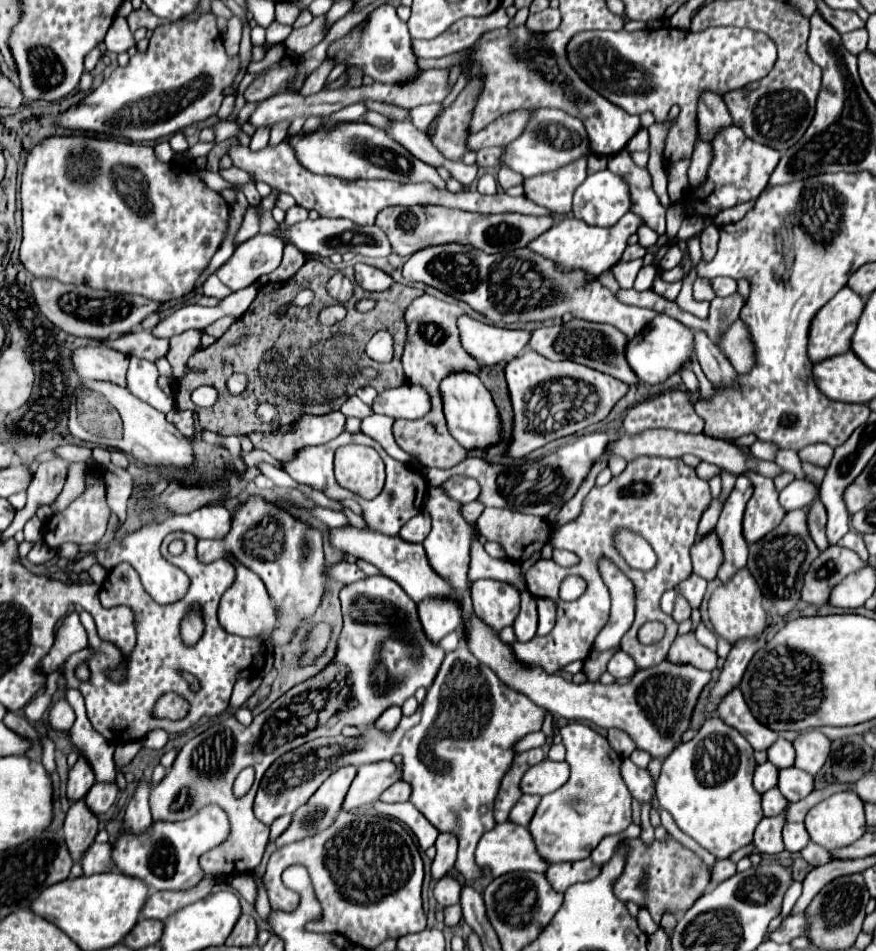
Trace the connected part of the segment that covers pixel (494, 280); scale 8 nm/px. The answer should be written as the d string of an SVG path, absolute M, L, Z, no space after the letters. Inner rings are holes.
M459 243L427 247L411 255L403 267L403 277L411 283L425 283L443 291L445 295L465 301L491 323L545 321L573 313L577 319L609 323L627 337L635 337L657 315L651 309L631 307L617 301L617 297L599 281L591 283L591 287L579 287L579 275L559 275L559 271L555 271L547 259L527 249L487 255Z

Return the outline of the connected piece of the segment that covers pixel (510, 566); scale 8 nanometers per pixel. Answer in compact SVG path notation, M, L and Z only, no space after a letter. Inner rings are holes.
M479 535L471 543L471 560L468 571L469 584L483 578L510 583L520 592L526 589L526 580L521 575L521 564L507 558L493 558L479 543Z

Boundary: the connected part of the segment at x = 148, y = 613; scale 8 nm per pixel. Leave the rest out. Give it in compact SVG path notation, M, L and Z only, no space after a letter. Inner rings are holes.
M169 533L163 543L161 543L161 555L169 563L177 565L191 577L191 589L185 595L185 599L171 603L171 605L159 605L153 599L149 599L147 591L141 585L141 579L137 571L129 563L119 563L115 569L111 569L109 577L101 585L99 599L103 607L115 607L115 605L129 605L135 607L137 615L137 645L131 651L129 657L115 653L114 644L101 640L97 634L93 617L87 611L81 611L81 623L89 635L89 649L77 651L67 657L63 663L63 675L65 675L65 687L67 689L77 689L81 691L85 705L87 705L87 715L91 725L103 733L113 745L123 745L127 741L139 741L147 733L155 729L163 729L169 735L171 733L185 733L191 729L201 717L215 717L221 715L229 707L229 697L233 691L233 685L241 677L253 677L257 675L257 659L263 653L263 663L265 663L265 651L261 649L263 641L261 639L247 639L247 637L237 637L229 635L225 629L221 629L217 621L217 605L221 595L225 593L233 581L235 581L235 565L229 561L215 561L215 563L201 563L197 559L196 544L198 539L191 533ZM175 539L181 539L185 543L185 551L177 557L167 553L167 545ZM193 605L201 607L201 617L205 623L201 639L187 647L181 639L181 621L189 613ZM86 662L90 670L89 681L79 681L75 677L75 667L79 663ZM121 663L127 663L125 671L125 681L119 683L111 682L105 675L106 670L116 668ZM179 669L189 671L193 677L199 681L199 689L193 691L185 679L177 675ZM175 691L191 703L191 711L183 721L155 721L151 717L151 709L155 701L163 695Z

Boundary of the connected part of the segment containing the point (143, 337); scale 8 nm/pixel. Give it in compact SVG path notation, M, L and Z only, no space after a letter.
M135 329L125 335L119 335L117 339L103 339L111 349L117 349L125 355L141 357L141 359L151 359L157 361L161 355L167 355L169 351L169 339L159 339L151 335L151 331Z

